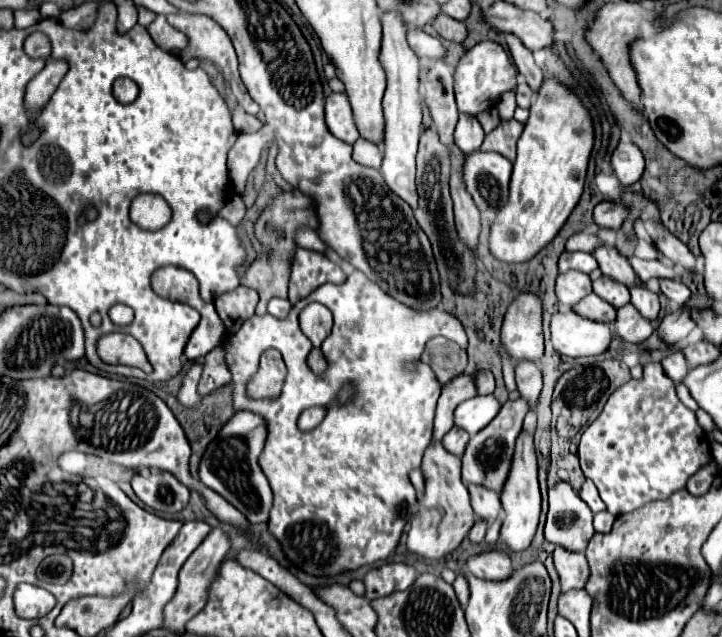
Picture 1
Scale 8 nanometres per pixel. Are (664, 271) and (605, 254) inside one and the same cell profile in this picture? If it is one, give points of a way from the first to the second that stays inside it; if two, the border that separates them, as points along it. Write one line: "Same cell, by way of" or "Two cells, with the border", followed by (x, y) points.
Two cells, with the border (627, 258), (629, 264), (631, 265), (631, 268), (633, 268), (633, 270), (637, 273), (638, 279), (641, 279), (643, 284)

